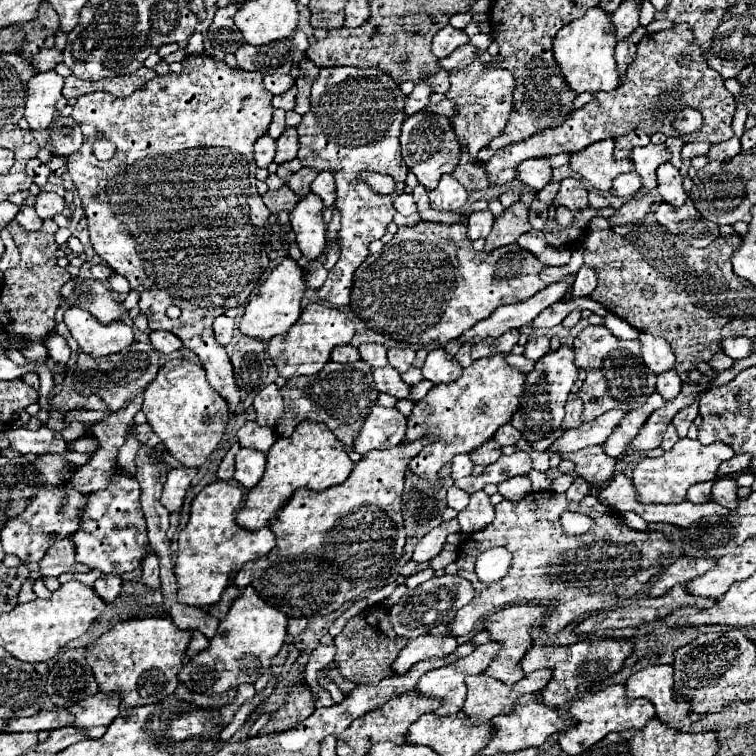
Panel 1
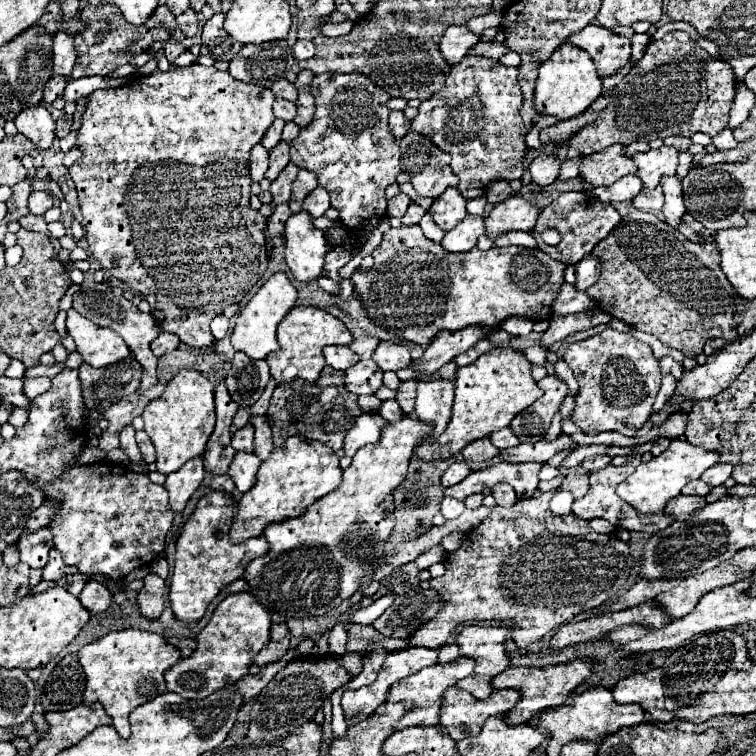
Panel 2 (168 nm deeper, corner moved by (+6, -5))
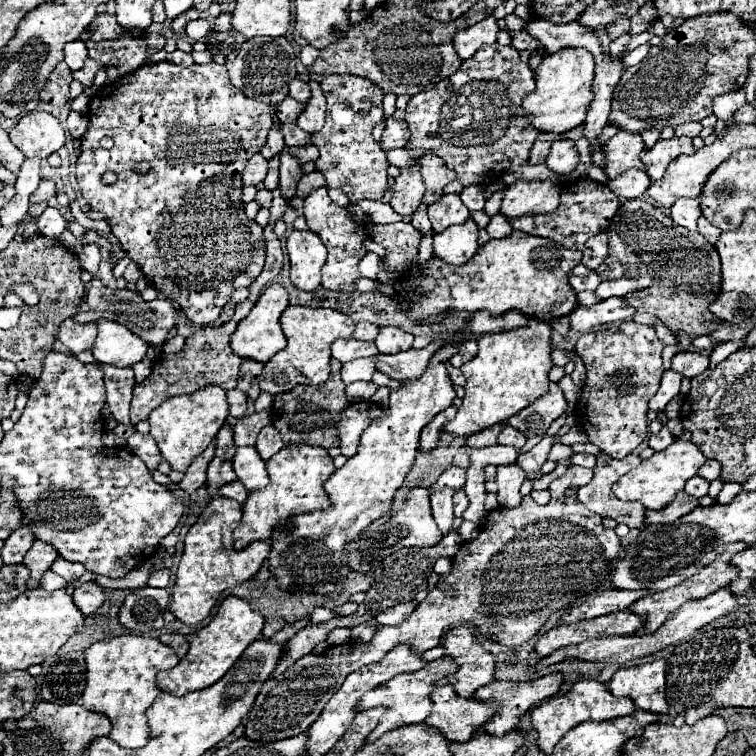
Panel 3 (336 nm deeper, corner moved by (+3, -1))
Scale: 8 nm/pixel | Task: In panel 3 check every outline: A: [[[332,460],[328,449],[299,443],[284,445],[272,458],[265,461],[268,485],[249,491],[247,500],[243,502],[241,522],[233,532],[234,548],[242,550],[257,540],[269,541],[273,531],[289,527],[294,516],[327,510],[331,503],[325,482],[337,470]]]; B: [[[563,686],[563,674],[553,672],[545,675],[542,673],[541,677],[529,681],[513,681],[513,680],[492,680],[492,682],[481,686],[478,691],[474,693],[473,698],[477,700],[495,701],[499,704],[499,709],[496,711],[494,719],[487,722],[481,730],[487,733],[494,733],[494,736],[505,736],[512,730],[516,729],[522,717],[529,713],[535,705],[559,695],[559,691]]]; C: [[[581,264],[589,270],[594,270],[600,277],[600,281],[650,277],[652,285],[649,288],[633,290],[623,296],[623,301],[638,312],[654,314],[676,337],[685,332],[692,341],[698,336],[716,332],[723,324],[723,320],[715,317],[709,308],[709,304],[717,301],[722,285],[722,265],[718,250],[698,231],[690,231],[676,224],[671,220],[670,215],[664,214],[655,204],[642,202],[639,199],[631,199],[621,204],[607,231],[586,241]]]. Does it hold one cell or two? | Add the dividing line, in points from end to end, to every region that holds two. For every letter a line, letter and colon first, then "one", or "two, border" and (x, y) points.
A: one
B: one
C: two, border (607, 231), (607, 253), (595, 271)

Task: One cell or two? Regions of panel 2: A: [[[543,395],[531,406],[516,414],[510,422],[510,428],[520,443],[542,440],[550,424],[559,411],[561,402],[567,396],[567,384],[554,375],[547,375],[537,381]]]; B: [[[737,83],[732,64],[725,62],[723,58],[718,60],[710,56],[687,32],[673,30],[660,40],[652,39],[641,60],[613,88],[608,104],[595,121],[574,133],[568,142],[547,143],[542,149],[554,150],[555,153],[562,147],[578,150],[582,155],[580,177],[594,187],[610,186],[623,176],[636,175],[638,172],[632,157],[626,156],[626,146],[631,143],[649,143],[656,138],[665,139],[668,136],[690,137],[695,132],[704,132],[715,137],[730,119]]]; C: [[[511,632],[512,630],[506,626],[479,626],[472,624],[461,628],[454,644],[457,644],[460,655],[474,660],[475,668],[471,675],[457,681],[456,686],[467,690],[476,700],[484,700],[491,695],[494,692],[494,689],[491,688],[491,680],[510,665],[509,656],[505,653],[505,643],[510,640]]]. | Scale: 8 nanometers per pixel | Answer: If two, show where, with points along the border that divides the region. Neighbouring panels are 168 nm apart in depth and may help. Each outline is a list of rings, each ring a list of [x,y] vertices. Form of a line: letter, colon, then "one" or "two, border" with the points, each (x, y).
A: one
B: two, border (625, 146), (618, 142), (612, 143), (601, 151), (596, 151), (593, 154), (582, 157)
C: one

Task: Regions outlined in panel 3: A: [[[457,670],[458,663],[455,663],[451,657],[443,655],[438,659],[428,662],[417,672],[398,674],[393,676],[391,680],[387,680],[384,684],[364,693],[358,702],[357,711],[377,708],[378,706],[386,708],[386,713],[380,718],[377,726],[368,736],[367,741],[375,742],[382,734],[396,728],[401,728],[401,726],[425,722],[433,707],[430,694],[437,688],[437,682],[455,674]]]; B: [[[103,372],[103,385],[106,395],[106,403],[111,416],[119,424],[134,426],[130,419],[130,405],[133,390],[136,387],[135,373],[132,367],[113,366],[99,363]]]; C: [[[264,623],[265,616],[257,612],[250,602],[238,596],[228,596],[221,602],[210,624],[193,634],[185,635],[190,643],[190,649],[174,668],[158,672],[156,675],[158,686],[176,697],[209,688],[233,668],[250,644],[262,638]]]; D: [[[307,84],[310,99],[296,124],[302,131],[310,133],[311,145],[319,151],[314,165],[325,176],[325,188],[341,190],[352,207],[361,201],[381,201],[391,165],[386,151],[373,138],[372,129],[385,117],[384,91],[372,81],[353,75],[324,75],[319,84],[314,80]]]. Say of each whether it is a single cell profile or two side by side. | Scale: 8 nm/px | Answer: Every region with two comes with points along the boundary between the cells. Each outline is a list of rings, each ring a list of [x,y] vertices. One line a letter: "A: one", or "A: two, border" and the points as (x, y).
A: one
B: one
C: one
D: two, border (320, 83), (319, 87), (326, 102), (324, 122), (321, 128), (310, 133)

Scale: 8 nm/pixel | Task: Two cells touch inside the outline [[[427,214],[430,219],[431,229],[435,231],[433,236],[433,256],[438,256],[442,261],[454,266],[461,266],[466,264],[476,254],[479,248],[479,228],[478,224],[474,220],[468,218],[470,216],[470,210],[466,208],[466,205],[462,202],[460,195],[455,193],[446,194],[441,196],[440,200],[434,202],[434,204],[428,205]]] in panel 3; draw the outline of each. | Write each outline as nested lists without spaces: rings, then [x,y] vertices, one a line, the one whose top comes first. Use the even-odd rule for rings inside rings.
[[[455,193],[441,196],[440,200],[428,205],[427,214],[430,219],[431,229],[435,233],[443,232],[452,225],[466,222],[470,210],[462,202],[460,195]]]
[[[468,218],[462,224],[452,225],[443,232],[434,233],[433,256],[454,266],[466,264],[479,248],[479,228]]]

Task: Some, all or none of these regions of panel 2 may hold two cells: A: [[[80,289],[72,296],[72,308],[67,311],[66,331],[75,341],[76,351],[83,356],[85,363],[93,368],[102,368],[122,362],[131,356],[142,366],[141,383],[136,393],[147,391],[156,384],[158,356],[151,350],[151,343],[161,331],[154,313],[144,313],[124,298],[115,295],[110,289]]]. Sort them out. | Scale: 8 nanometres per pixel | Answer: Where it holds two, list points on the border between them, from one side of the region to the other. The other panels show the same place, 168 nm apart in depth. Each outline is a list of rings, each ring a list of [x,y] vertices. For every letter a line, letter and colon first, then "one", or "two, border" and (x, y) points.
A: two, border (72, 308), (101, 327), (108, 327), (116, 331), (132, 355)

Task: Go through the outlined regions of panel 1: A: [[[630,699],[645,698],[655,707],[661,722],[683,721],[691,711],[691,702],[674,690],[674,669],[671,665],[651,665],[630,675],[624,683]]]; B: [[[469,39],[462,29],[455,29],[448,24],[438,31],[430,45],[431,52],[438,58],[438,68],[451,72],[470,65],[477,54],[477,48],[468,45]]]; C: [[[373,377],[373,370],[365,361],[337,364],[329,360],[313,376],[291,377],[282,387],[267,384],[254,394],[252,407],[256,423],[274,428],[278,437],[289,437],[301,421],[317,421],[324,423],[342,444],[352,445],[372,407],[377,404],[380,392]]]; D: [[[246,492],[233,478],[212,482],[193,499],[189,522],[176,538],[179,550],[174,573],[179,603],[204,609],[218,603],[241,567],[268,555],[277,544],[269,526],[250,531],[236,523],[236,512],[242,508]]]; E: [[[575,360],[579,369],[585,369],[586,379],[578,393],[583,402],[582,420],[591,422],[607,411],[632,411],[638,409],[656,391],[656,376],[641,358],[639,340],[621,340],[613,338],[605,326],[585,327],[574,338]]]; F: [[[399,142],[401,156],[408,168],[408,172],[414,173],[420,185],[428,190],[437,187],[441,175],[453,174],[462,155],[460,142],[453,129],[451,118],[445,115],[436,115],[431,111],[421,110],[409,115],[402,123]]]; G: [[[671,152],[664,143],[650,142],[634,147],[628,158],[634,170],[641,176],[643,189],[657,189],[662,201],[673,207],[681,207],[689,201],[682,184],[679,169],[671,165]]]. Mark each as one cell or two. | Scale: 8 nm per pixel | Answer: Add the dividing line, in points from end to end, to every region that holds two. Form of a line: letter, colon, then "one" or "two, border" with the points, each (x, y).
A: one
B: two, border (467, 44), (461, 44), (446, 56), (438, 59)
C: two, border (280, 387), (279, 392), (282, 397), (283, 410), (274, 427)
D: one
E: one
F: one
G: two, border (667, 162), (663, 162), (655, 171), (656, 188)

